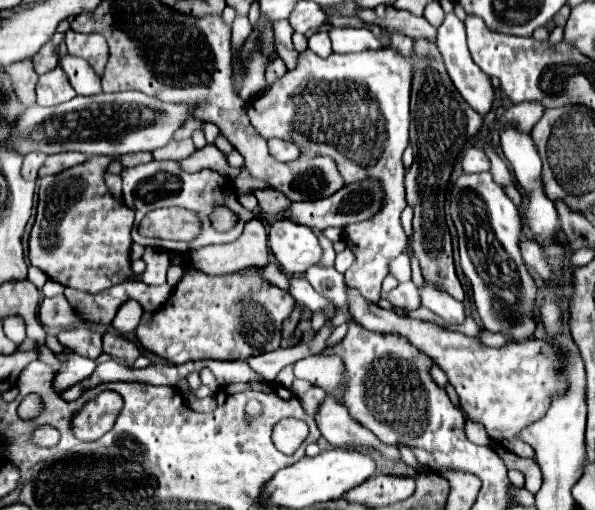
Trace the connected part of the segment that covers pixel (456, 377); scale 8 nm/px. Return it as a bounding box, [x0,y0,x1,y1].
[347,288,559,458]

